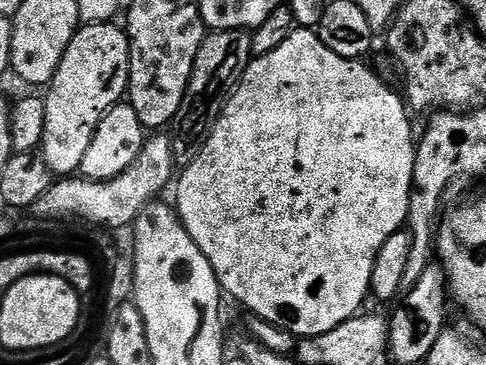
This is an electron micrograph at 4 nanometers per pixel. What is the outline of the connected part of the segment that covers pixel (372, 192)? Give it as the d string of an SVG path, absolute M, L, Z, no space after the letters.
M294 27L293 33L287 38L287 42L283 42L283 46L279 46L279 50L271 50L271 54L266 56L258 56L250 59L248 68L241 75L241 83L233 89L230 97L225 102L224 108L221 110L221 117L215 122L215 126L211 130L211 134L207 138L207 142L203 146L203 150L195 158L195 162L191 162L186 168L180 169L179 175L175 180L175 188L177 184L177 204L175 203L175 211L181 219L182 226L187 230L187 234L191 234L191 238L195 242L195 246L199 246L199 250L203 250L203 254L207 258L207 262L211 262L211 266L217 275L217 281L221 283L222 289L226 293L229 292L248 310L252 315L263 318L267 322L271 322L275 326L290 332L295 338L302 336L318 336L319 334L327 334L327 330L335 330L335 326L339 326L343 322L347 322L353 316L358 315L362 311L361 303L368 297L371 292L373 282L373 267L377 261L379 250L387 242L387 238L394 236L396 232L402 231L406 227L409 218L409 199L411 198L411 186L413 185L413 171L415 170L415 132L413 136L413 124L409 121L411 117L410 109L407 107L406 101L400 95L397 96L380 80L379 77L373 76L370 80L365 80L365 72L356 60L345 60L339 54L335 54L335 50L327 50L327 46L323 46L323 42L317 37L316 31Z

